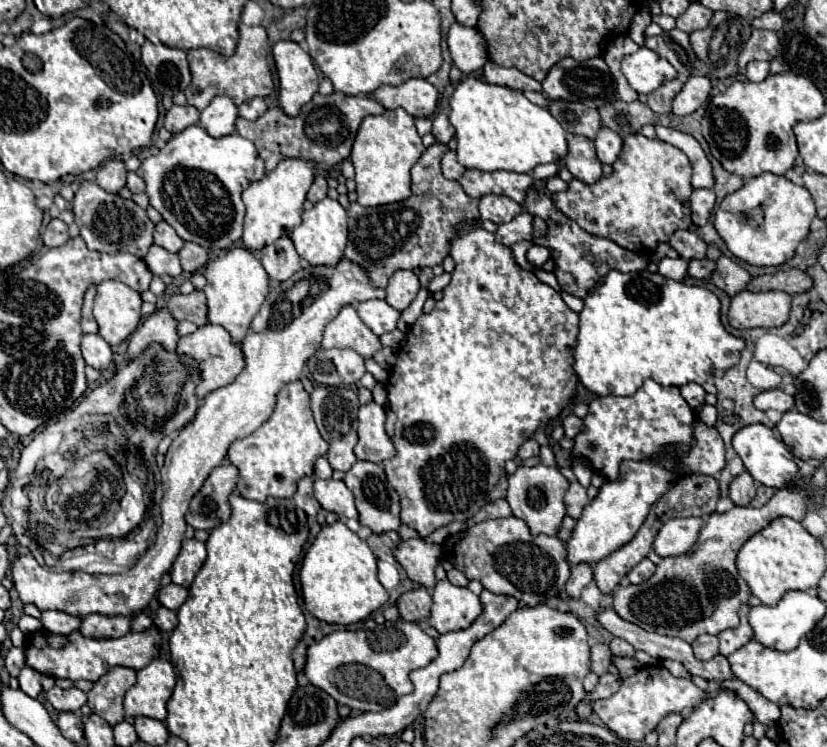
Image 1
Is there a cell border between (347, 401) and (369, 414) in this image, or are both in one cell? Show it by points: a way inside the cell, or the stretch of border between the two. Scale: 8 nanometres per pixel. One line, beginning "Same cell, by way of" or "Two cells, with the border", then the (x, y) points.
Two cells, with the border (357, 460), (356, 454), (354, 453), (354, 449), (359, 441), (358, 411), (361, 406)

